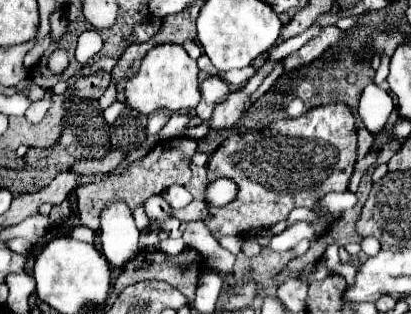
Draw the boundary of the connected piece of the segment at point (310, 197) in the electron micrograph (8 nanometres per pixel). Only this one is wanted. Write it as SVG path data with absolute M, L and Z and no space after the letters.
M328 104L328 106L316 106L294 120L282 120L270 124L262 132L246 132L246 134L234 134L226 138L214 152L210 164L208 164L208 180L226 176L234 178L240 186L238 198L226 206L226 210L210 210L204 218L206 226L210 228L212 236L216 240L224 236L236 236L242 234L248 228L266 228L280 220L286 220L290 210L296 206L314 208L318 198L326 192L344 192L348 188L348 182L354 172L354 164L357 160L357 135L354 128L354 116L348 104Z

